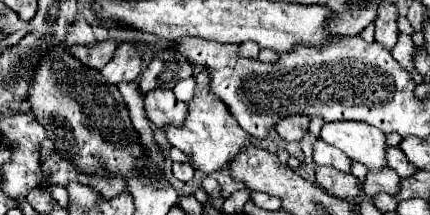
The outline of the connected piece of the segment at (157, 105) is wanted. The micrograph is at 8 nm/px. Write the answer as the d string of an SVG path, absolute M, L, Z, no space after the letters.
M152 90L144 96L146 114L158 130L166 130L168 126L182 126L186 120L188 106L174 98L172 90Z

